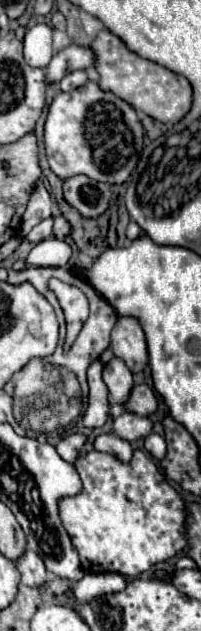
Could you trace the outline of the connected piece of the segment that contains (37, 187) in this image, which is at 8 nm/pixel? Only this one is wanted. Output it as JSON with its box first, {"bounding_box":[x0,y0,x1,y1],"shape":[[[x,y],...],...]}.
{"bounding_box":[20,179,52,237],"shape":[[[38,179],[34,183],[34,187],[32,187],[32,193],[30,193],[30,199],[28,199],[28,207],[26,207],[26,213],[22,217],[20,235],[26,237],[34,225],[38,225],[40,221],[48,219],[50,215],[52,215],[52,201],[50,201],[50,195],[48,195],[48,189],[46,189],[44,181]]]}

